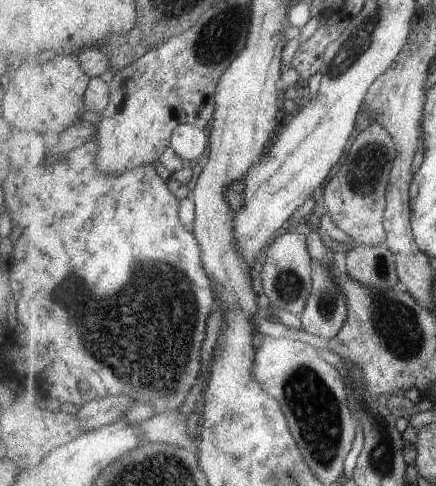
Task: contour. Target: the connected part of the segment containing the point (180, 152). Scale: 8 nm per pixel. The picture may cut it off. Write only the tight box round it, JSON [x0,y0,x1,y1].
[171,124,210,159]

